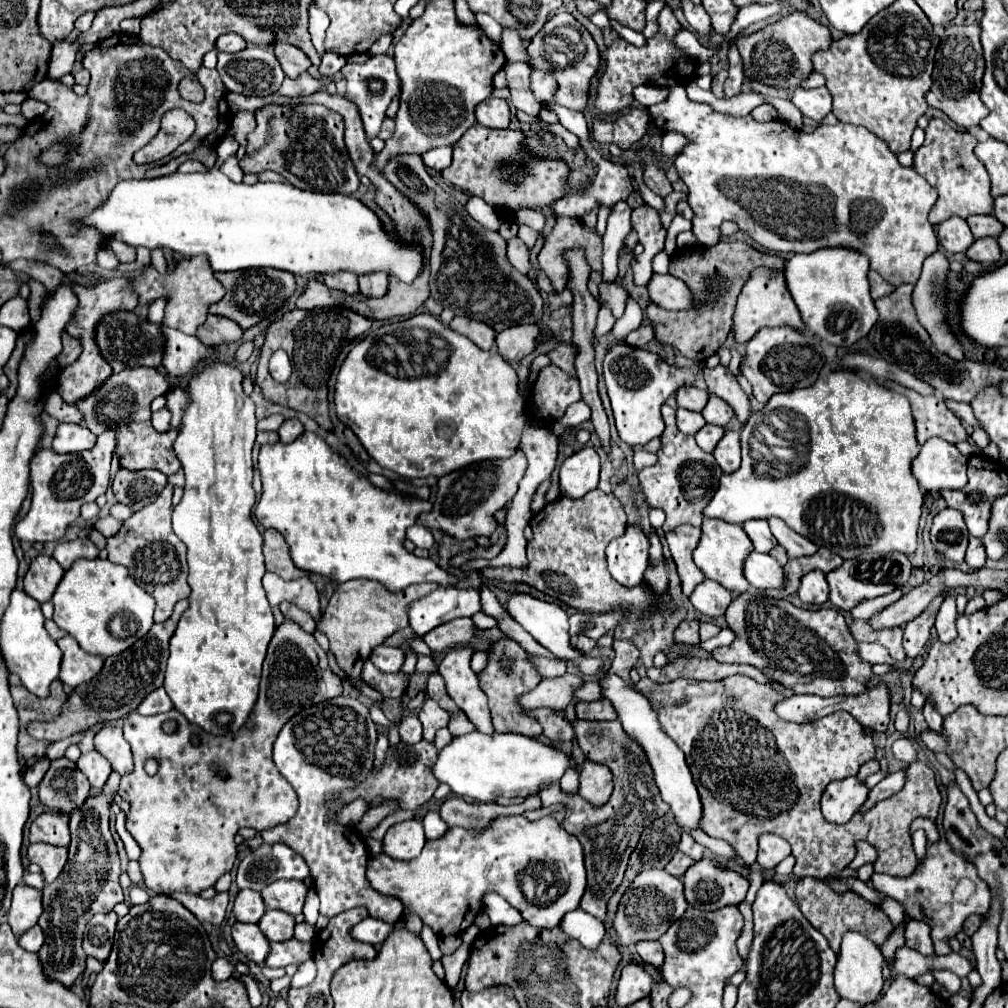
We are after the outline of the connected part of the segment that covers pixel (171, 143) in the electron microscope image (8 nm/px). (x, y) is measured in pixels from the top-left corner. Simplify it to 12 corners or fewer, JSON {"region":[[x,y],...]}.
{"region":[[181,109],[161,117],[151,143],[133,155],[145,165],[171,155],[195,130]]}

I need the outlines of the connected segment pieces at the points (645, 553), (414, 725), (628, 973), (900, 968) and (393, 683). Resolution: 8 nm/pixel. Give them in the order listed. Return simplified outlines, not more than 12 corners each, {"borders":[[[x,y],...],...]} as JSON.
{"borders":[[[639,523],[609,543],[611,575],[627,587],[641,583],[649,539]],[[415,715],[399,723],[403,743],[421,741],[421,723]],[[637,965],[623,967],[617,1005],[649,995],[651,975]],[[909,947],[895,953],[893,975],[911,979],[929,971],[967,977],[971,963],[957,953],[923,955]],[[365,661],[363,681],[385,697],[399,699],[407,673],[383,673]]]}

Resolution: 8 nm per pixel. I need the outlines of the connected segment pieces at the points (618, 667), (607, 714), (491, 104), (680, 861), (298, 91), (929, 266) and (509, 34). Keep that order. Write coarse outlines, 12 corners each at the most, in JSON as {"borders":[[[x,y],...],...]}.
{"borders":[[[615,639],[609,673],[634,685],[629,673],[640,657],[633,641]],[[609,699],[579,701],[577,717],[587,721],[617,719]],[[489,97],[477,105],[475,117],[483,127],[505,129],[509,105]],[[677,851],[667,863],[665,871],[681,877],[693,859]],[[301,73],[285,79],[281,95],[303,97],[323,89],[323,81]],[[933,253],[913,289],[919,323],[937,351],[961,361],[945,323],[949,261]],[[503,29],[501,45],[507,61],[527,61],[521,37]]]}

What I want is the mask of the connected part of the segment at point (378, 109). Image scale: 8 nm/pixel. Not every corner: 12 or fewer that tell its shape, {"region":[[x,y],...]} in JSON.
{"region":[[389,55],[347,63],[345,97],[357,103],[365,133],[377,135],[399,93]]}

